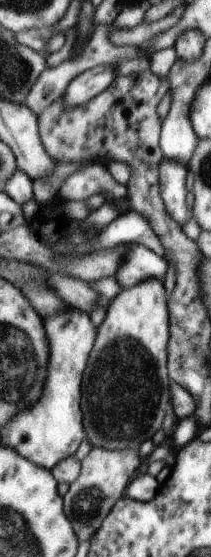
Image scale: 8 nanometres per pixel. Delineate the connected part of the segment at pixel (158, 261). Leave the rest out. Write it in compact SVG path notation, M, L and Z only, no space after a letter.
M130 246L128 258L122 266L122 270L118 270L116 280L120 284L120 288L130 288L136 286L140 282L144 282L146 278L164 278L164 268L166 262L160 256L154 256L154 252L146 250L144 246Z

